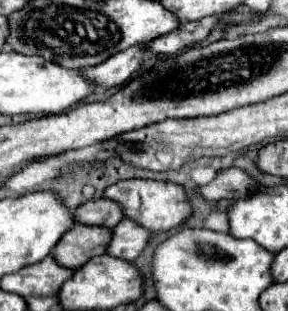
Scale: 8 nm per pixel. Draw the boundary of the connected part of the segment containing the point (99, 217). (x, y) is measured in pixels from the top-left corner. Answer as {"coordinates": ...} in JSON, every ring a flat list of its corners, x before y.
{"coordinates":[[96,199,96,201,86,201,78,205,74,209,74,219,80,225,96,225,96,227,112,229,124,219,124,215,114,201]]}

